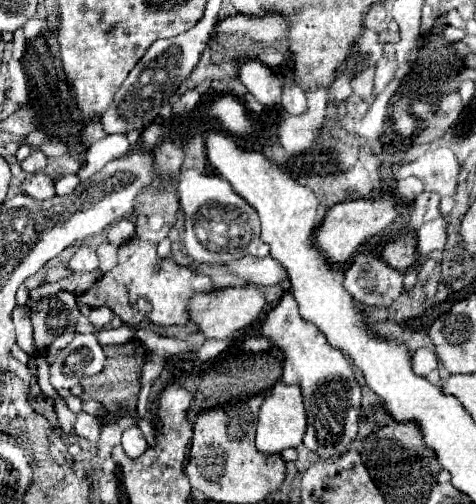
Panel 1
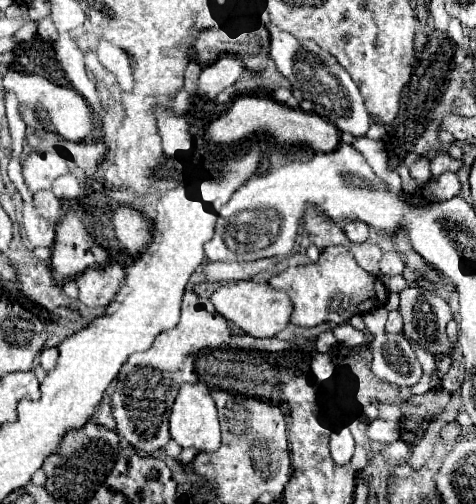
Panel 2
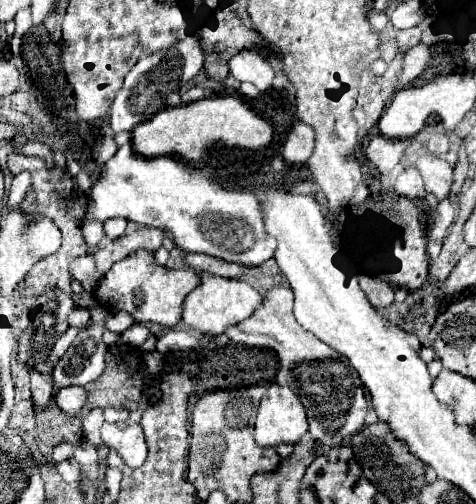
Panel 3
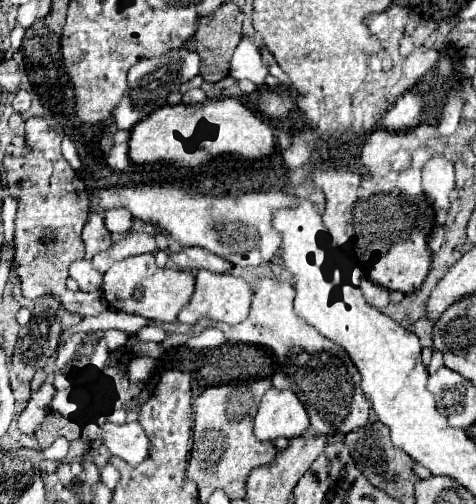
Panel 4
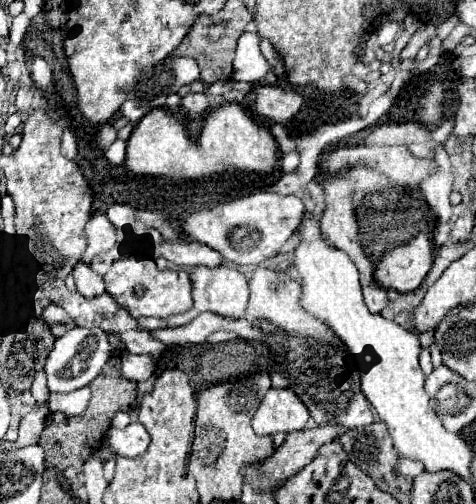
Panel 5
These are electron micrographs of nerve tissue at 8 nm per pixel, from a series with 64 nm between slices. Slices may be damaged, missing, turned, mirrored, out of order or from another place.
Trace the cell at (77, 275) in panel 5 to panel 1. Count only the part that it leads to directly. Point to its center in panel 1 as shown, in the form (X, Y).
(85, 260)

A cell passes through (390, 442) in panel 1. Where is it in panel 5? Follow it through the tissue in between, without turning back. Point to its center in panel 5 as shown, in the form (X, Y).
(370, 447)

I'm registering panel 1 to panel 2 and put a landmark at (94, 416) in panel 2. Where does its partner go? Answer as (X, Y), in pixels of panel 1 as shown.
(381, 416)

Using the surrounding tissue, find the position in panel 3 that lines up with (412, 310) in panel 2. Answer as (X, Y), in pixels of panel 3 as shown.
(63, 310)

